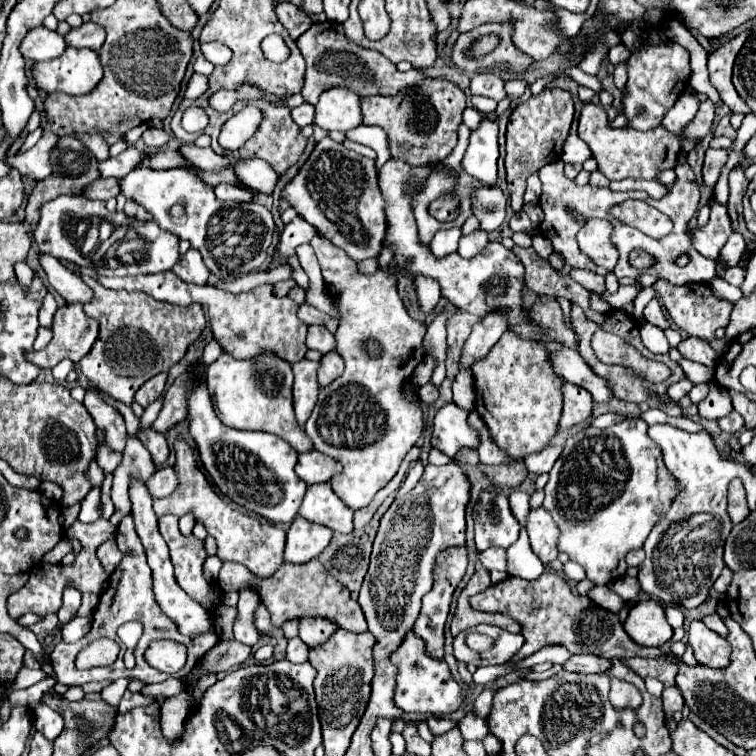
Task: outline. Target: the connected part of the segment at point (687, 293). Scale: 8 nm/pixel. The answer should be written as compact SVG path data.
M659 279L659 281L653 285L653 289L655 289L655 293L659 295L659 299L663 301L663 305L667 307L671 319L675 321L675 325L677 325L679 329L687 331L689 335L707 339L717 355L722 357L728 351L730 342L725 338L717 339L715 337L715 331L717 331L719 327L725 327L725 325L729 323L729 313L731 313L733 307L731 307L729 301L715 297L713 291L711 291L711 287L709 287L709 283L699 283L699 285L701 285L699 289L695 289L693 285L681 285L681 287L677 287L677 285L669 285L667 281L661 281L661 279Z

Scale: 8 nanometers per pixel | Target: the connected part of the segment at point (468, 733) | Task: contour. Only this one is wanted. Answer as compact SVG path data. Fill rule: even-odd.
M467 713L461 721L459 721L459 731L463 739L483 739L489 731L487 731L487 721L477 717L475 713Z

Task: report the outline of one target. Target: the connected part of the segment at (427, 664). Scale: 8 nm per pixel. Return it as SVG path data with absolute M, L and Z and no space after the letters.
M413 629L405 635L405 641L395 649L393 663L399 669L397 673L399 681L395 685L395 705L401 707L403 711L447 717L461 709L461 705L465 703L467 693L461 687L461 683L453 679L447 663L443 659L439 661L429 657L429 653L425 653L425 641L421 641L421 637L417 637Z

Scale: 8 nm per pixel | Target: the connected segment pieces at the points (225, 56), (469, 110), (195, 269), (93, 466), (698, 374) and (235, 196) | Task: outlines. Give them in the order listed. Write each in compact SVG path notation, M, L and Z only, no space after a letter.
M205 43L201 45L201 51L205 55L205 59L209 59L213 65L225 65L229 63L229 47L227 45L221 45L221 43Z
M467 107L463 112L462 121L471 130L477 129L481 120L482 120L482 115L473 107Z
M189 249L173 267L173 273L185 281L185 283L193 283L193 285L205 285L209 279L209 269L205 269L205 263L201 261L201 253L197 253L195 249Z
M93 459L93 461L89 463L89 469L85 471L85 477L89 477L89 481L91 481L91 487L99 487L99 485L103 483L105 475L103 475L103 471L99 469L99 465L97 465L97 459Z
M681 359L679 365L685 369L687 379L693 383L709 383L709 379L713 379L713 369L709 369L707 365L699 365L689 359Z
M221 183L219 187L215 187L215 195L219 201L237 201L237 203L245 203L253 199L253 193L249 189L239 189L227 183Z

